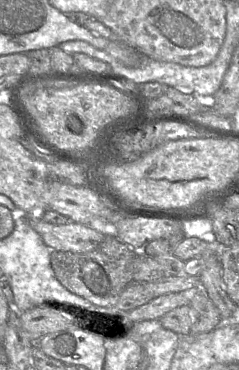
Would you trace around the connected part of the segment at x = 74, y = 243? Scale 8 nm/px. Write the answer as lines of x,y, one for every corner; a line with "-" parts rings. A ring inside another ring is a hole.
29,215
28,219
50,250
88,252
96,248
106,237
103,233
81,223
51,224
39,216

